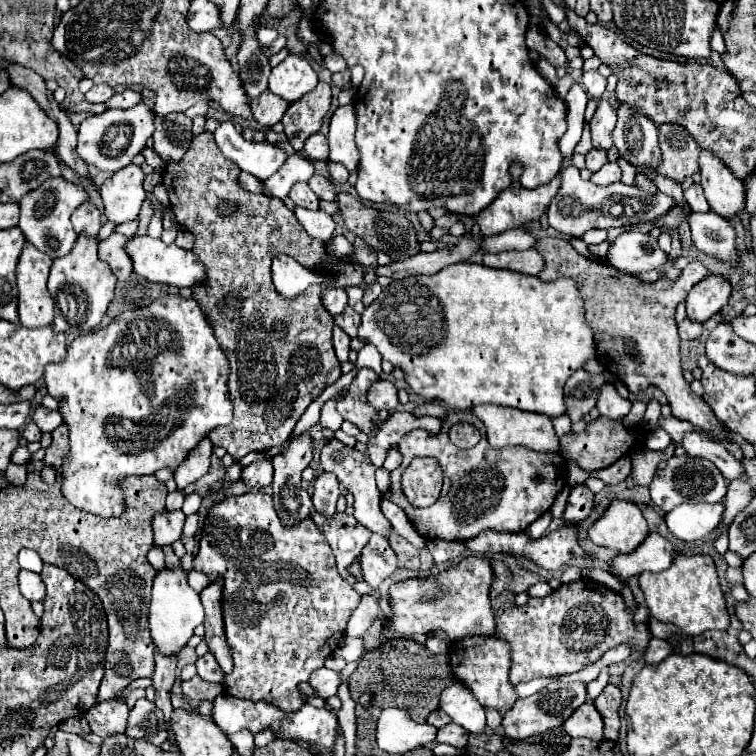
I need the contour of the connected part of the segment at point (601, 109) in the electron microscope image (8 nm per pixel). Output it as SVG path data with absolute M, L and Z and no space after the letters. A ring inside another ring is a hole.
M599 100L597 112L593 114L589 126L591 126L591 136L593 136L593 146L601 150L609 150L613 146L611 140L611 130L615 128L617 116L613 106L609 106L605 100Z

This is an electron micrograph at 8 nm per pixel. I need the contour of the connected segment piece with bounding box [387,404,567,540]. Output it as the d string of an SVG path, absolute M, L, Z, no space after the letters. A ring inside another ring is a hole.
M423 404L413 410L417 416L435 416L445 418L441 432L431 436L427 430L413 430L411 434L405 434L399 442L399 450L403 454L403 462L397 470L391 472L391 492L387 494L389 500L393 500L397 506L401 506L411 520L411 524L417 528L417 532L429 540L467 540L477 536L483 530L505 530L505 532L523 532L529 528L531 522L535 522L539 516L543 516L559 490L565 486L567 480L567 462L559 452L553 454L541 454L527 450L523 446L507 446L501 450L495 450L489 446L481 422L475 418L473 412L447 412L439 404ZM467 422L473 424L481 432L481 440L477 446L469 450L461 450L451 444L449 440L449 428L453 424ZM417 456L429 456L439 460L443 468L443 490L439 500L429 508L415 508L407 504L407 498L401 490L401 476L403 470L409 466L409 462Z

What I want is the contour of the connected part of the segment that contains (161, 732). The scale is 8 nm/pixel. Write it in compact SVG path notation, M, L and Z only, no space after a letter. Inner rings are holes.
M147 698L137 700L129 712L125 734L135 740L143 738L153 746L163 744L167 740L167 726L165 726L163 712Z

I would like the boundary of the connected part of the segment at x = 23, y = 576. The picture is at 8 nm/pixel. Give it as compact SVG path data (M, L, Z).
M21 570L19 572L19 586L21 586L21 594L31 602L45 598L45 584L43 584L41 576L35 572Z

